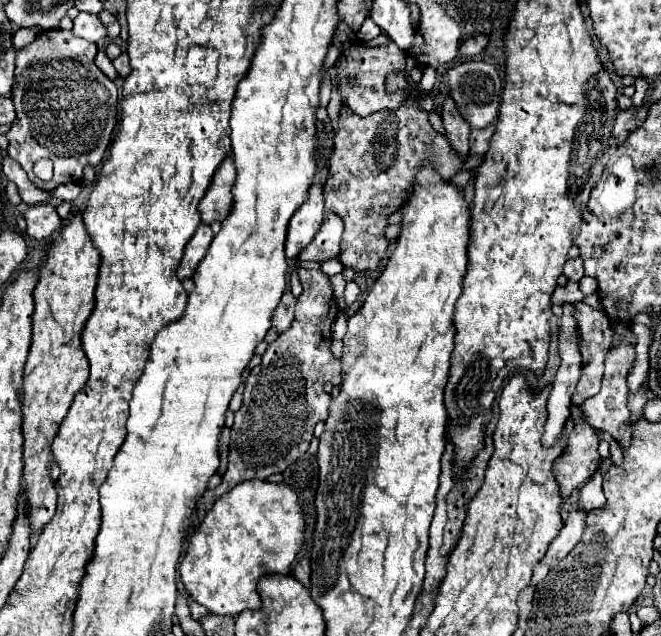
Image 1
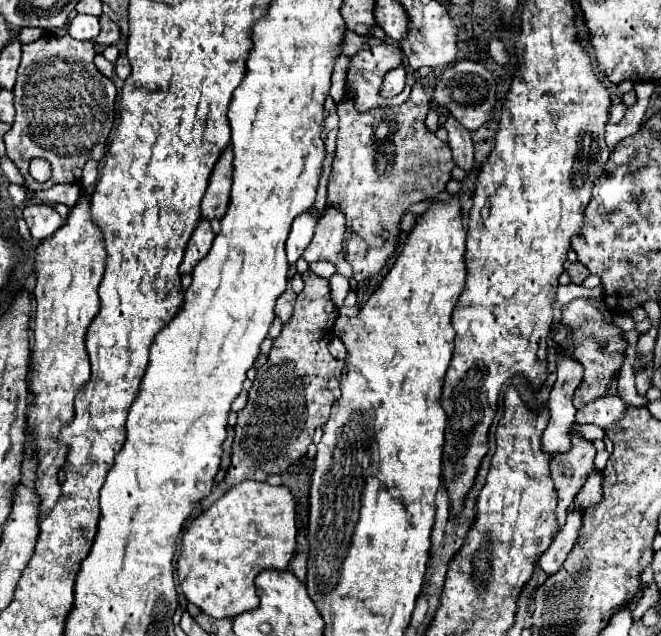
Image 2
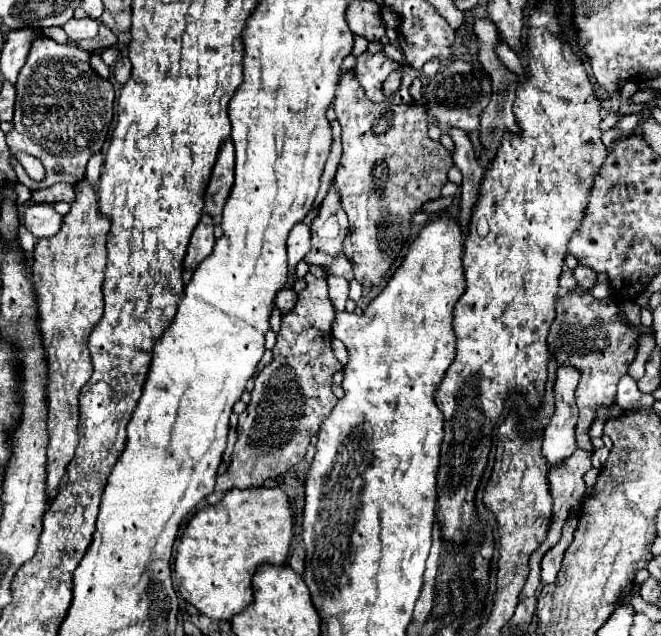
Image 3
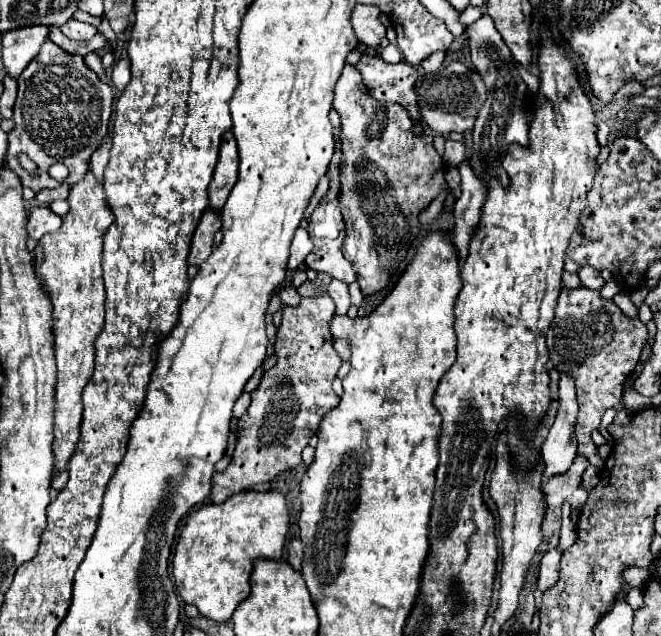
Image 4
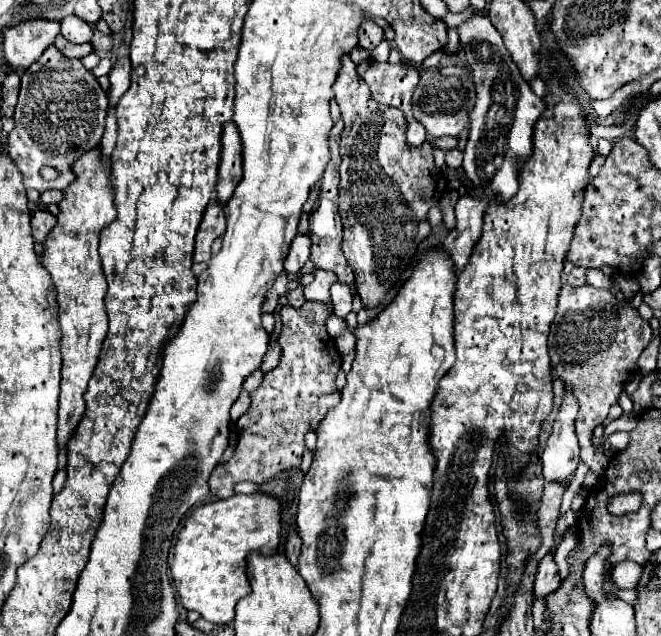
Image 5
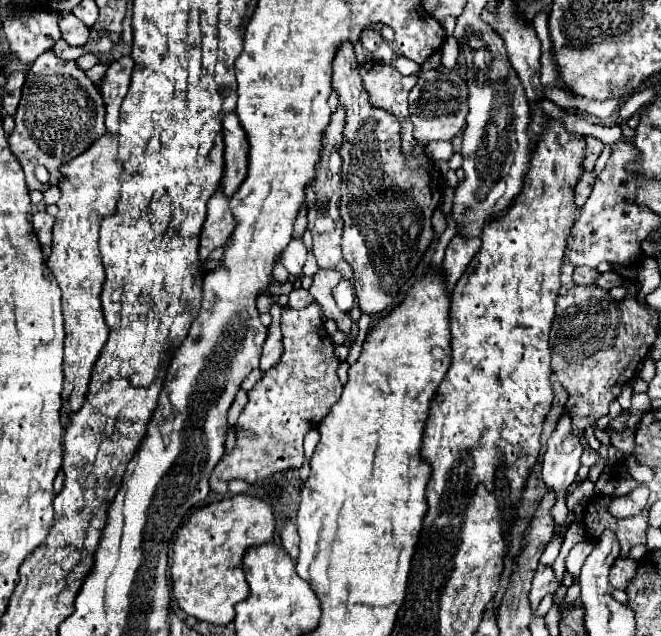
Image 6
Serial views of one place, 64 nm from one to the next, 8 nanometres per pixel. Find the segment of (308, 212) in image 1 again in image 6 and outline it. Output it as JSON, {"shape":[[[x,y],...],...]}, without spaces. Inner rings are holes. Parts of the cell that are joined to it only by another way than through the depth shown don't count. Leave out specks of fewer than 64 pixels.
{"shape":[[[292,240],[284,252],[280,254],[280,262],[284,264],[284,268],[290,272],[290,276],[300,276],[302,274],[302,266],[306,262],[306,246],[302,240]]]}

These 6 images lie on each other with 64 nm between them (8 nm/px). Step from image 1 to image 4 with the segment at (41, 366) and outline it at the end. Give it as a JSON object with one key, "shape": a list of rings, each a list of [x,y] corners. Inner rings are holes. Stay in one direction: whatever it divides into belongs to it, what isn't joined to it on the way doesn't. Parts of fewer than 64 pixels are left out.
{"shape":[[[90,170],[86,176],[70,186],[68,194],[68,214],[62,216],[62,226],[58,232],[48,234],[40,238],[38,248],[34,252],[34,264],[36,272],[42,278],[42,284],[50,292],[50,300],[54,304],[54,348],[56,348],[56,366],[58,366],[58,384],[56,384],[56,426],[54,426],[54,470],[62,470],[70,456],[72,448],[76,448],[76,440],[80,436],[78,426],[82,420],[82,390],[88,384],[92,372],[94,372],[94,342],[98,334],[104,328],[104,280],[102,280],[102,236],[108,230],[108,226],[114,222],[114,214],[106,202],[102,180],[96,178]]]}

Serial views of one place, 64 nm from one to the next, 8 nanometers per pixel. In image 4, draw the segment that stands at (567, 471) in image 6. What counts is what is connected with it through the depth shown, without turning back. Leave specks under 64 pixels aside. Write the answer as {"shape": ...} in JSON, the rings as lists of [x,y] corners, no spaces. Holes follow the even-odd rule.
{"shape":[[[568,376],[560,378],[560,408],[556,420],[548,432],[548,438],[542,446],[542,460],[544,460],[544,478],[552,478],[558,474],[568,472],[576,454],[578,442],[574,436],[576,416],[578,416],[578,402],[572,380]]]}

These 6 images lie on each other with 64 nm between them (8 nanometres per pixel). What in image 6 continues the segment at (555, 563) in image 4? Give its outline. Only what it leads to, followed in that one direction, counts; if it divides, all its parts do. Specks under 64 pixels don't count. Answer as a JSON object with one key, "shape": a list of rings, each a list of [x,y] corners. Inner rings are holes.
{"shape":[[[538,566],[536,570],[536,576],[532,580],[532,588],[530,588],[530,594],[528,594],[528,600],[530,600],[530,608],[532,612],[536,612],[540,600],[546,596],[546,594],[554,594],[558,590],[558,580],[554,578],[554,572],[550,566]]]}

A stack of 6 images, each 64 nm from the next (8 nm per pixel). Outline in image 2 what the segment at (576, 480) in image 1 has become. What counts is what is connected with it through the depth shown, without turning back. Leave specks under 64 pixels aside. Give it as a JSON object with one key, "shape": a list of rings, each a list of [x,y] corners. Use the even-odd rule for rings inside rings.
{"shape":[[[572,436],[572,452],[566,452],[564,456],[554,456],[550,460],[552,480],[558,494],[556,506],[558,526],[564,526],[570,504],[586,484],[588,476],[594,472],[594,456],[596,448],[592,446],[592,442],[580,436]]]}

